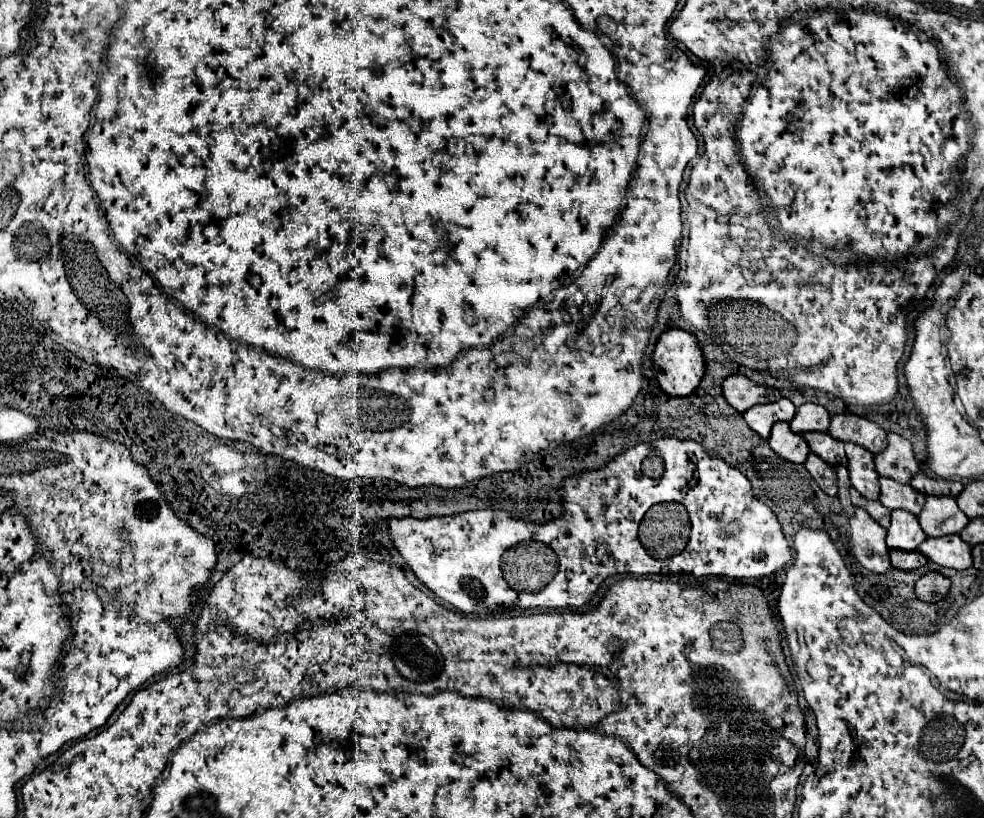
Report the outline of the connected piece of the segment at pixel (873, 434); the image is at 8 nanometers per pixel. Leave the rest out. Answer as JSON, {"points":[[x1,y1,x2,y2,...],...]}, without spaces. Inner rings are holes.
{"points":[[853,413,833,415,829,435,839,441,857,443,873,455,881,453,887,447,887,433,877,423]]}

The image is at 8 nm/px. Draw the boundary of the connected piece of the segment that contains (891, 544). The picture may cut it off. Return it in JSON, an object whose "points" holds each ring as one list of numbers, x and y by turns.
{"points":[[891,511,891,527,887,531,887,547,901,551,915,551,927,535,919,527,919,521,909,511]]}

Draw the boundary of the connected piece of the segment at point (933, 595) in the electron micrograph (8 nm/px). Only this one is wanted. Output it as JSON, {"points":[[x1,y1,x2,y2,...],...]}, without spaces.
{"points":[[929,571,927,575,923,575,915,583,915,595,917,595,919,601,937,603,937,601,941,601,947,595,949,585,951,585,951,581,947,577,943,577,937,571]]}

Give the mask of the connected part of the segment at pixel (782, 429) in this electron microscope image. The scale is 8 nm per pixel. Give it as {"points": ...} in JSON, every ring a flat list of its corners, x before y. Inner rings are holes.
{"points":[[789,423,773,425,773,431,769,435,769,445,777,455,781,455,783,459,787,459,791,463,805,463,807,455,811,453,803,435,793,433]]}

